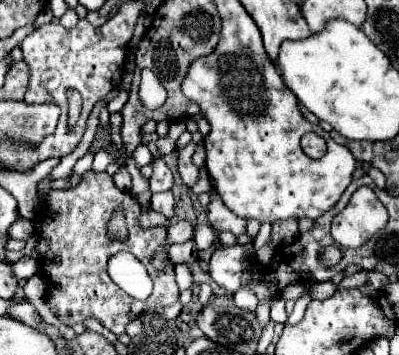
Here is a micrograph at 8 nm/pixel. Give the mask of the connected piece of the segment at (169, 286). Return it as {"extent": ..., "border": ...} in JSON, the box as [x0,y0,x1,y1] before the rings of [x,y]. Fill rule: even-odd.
{"extent":[35,170,179,336],"border":[[[87,170],[77,186],[69,190],[49,190],[49,196],[43,202],[41,210],[35,212],[35,222],[37,234],[49,244],[49,250],[41,260],[41,276],[47,284],[45,304],[57,312],[55,316],[63,326],[71,328],[73,324],[83,324],[87,318],[95,318],[107,330],[119,336],[125,332],[127,324],[139,318],[147,308],[171,306],[179,302],[179,288],[175,282],[173,264],[167,264],[163,270],[157,270],[153,266],[155,252],[165,246],[165,230],[145,230],[141,228],[139,218],[139,202],[129,192],[119,190],[107,172]],[[117,208],[121,208],[125,214],[129,232],[125,240],[111,240],[107,234],[109,220]],[[119,250],[131,252],[147,268],[153,280],[153,294],[147,300],[131,298],[109,278],[107,260]]]}

